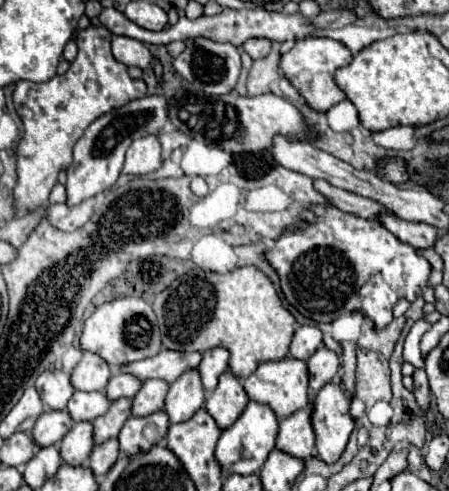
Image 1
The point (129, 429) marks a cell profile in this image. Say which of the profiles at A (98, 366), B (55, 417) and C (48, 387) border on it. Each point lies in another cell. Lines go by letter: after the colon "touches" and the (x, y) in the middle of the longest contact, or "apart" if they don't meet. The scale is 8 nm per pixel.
A: apart
B: apart
C: apart

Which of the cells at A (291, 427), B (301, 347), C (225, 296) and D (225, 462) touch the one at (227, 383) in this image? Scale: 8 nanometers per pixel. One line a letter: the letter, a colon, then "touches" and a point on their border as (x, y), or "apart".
A: apart
B: apart
C: touches (234, 374)
D: touches (237, 418)

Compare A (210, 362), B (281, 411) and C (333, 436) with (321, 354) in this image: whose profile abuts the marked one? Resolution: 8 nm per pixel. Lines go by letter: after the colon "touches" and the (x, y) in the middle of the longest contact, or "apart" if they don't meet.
A: apart
B: touches (308, 377)
C: touches (323, 386)

